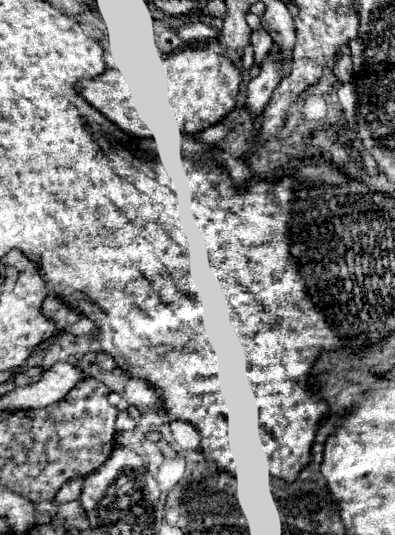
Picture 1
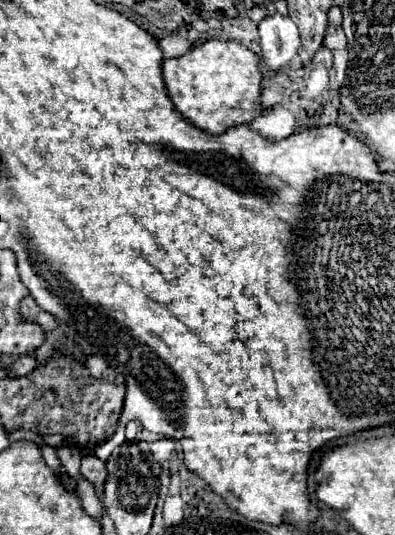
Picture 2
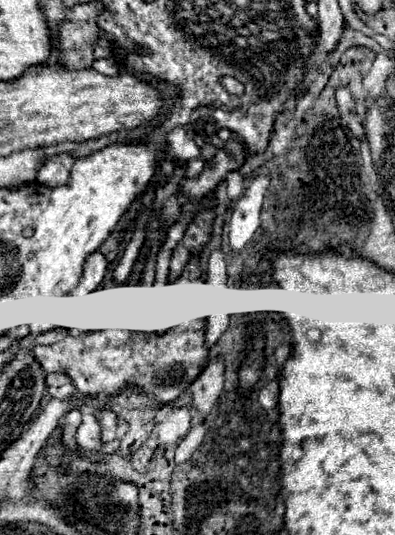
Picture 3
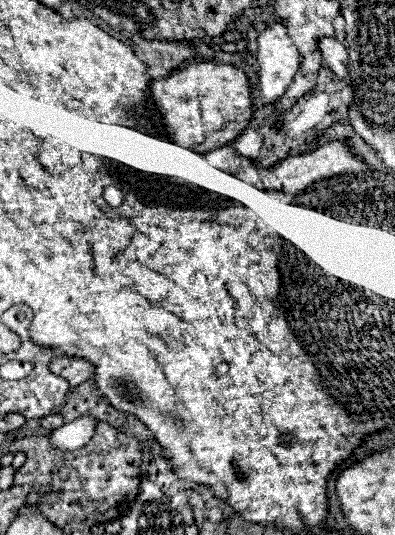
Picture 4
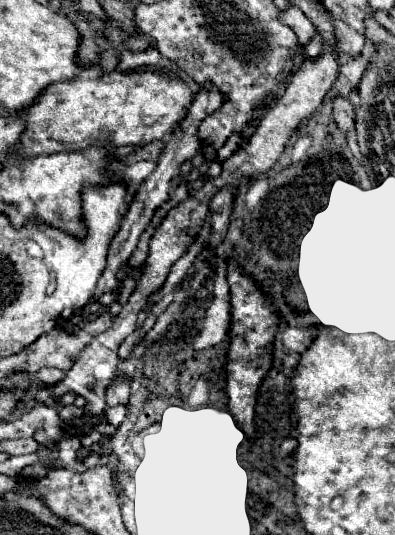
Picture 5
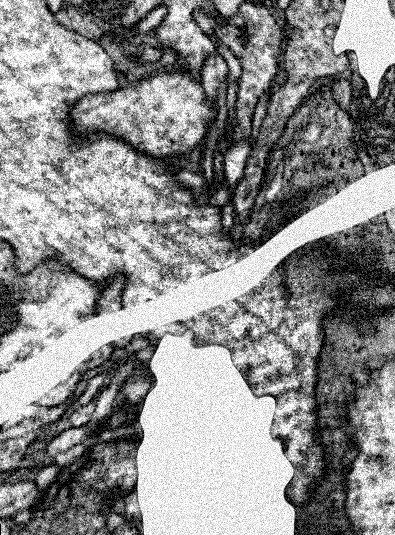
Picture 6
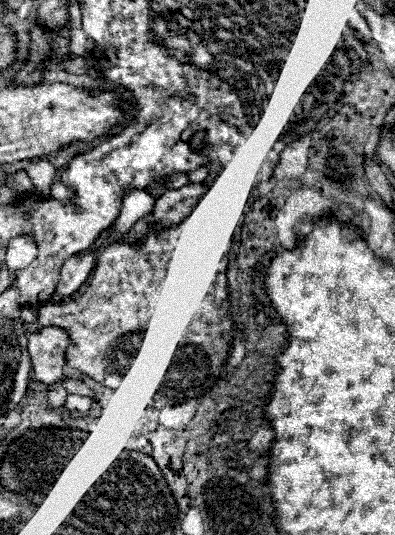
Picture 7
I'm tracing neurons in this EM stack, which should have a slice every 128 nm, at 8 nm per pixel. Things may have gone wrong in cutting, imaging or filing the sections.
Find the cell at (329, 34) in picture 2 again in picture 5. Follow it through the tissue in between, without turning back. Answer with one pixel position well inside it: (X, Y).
(344, 111)

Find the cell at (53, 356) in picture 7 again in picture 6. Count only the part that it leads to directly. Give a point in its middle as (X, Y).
(81, 417)

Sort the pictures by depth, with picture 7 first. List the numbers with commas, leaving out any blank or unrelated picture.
7, 3, 5, 6, 1, 4, 2

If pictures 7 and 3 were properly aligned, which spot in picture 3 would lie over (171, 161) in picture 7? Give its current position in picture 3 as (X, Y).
(186, 154)

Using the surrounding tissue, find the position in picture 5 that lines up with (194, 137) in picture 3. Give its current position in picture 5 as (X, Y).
(196, 152)

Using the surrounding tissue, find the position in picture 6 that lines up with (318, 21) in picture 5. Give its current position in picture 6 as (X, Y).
(318, 22)

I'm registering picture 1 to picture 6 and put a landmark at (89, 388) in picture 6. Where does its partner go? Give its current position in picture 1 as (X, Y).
(39, 352)

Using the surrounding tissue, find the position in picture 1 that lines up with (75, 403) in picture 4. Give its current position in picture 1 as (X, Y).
(48, 358)

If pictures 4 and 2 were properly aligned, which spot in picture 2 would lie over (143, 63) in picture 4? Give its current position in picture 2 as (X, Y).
(142, 42)

